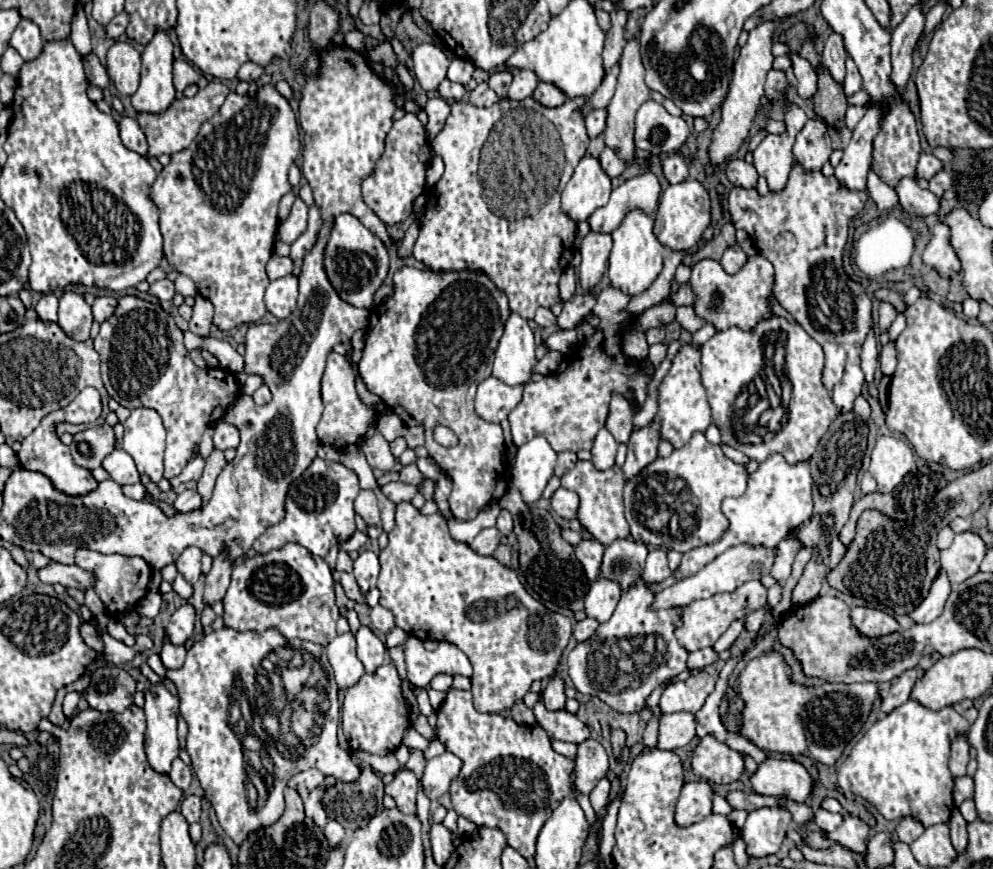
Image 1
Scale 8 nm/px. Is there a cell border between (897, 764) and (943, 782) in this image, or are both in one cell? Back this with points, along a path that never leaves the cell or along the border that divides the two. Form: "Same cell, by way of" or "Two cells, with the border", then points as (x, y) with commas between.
Same cell, by way of (928, 783)

